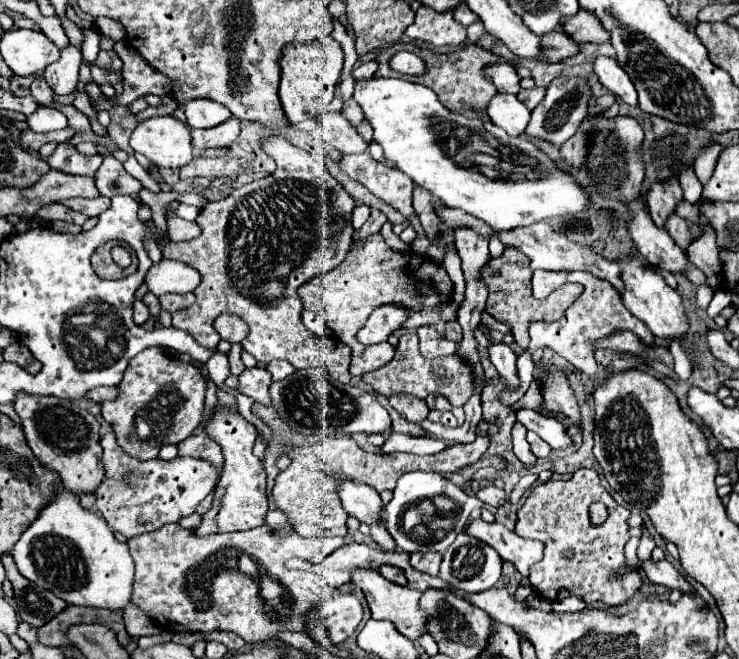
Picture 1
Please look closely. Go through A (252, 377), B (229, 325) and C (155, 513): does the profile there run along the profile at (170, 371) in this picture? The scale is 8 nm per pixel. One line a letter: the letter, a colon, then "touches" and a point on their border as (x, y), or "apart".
A: apart
B: apart
C: touches (127, 452)

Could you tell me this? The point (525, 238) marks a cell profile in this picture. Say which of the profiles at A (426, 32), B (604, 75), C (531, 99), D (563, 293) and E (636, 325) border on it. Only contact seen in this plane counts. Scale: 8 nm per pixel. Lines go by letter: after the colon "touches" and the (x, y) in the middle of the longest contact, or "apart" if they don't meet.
A: apart
B: apart
C: apart
D: touches (522, 253)
E: touches (582, 270)

